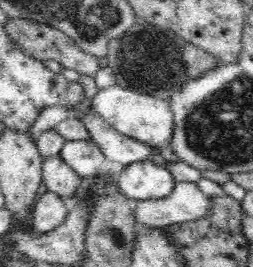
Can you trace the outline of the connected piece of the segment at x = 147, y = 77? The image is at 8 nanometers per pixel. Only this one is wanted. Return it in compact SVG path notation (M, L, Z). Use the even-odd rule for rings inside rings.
M133 25L121 37L109 41L109 67L117 75L117 83L125 89L133 89L141 95L159 99L171 99L173 93L181 93L187 81L203 77L209 69L215 69L221 61L211 53L199 49L191 41L179 37L171 29L155 25Z

